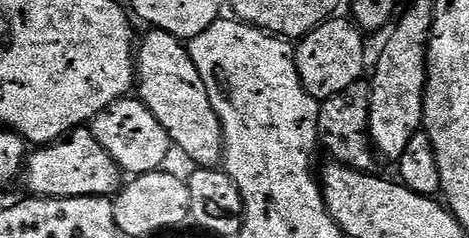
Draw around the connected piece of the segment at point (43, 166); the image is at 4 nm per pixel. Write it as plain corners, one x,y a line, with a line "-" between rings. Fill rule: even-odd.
92,130
70,131
56,143
38,146
30,154
23,172
23,183
29,186
28,194
42,199
70,199
71,197
116,196
123,186
121,166
99,145

